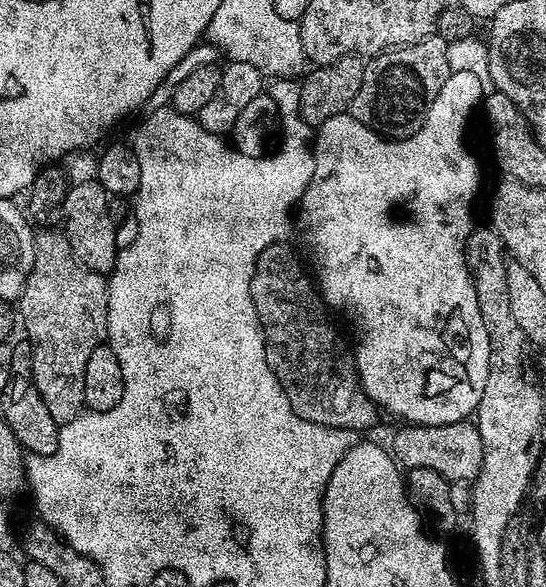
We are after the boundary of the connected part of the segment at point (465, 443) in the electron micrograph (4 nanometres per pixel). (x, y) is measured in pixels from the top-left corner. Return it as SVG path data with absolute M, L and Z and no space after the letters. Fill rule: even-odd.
M470 419L458 420L452 424L407 424L399 426L395 437L389 443L390 451L404 469L425 466L425 470L437 470L448 482L455 480L474 481L481 470L483 443L478 427Z

